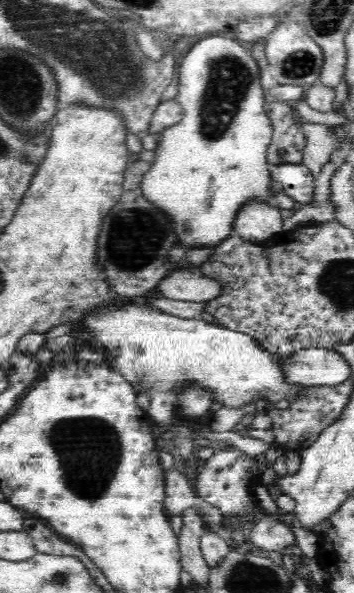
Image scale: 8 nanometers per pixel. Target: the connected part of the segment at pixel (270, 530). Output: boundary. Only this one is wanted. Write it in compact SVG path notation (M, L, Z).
M259 509L261 518L250 532L251 542L265 550L283 550L296 545L295 534L285 522L267 519L267 513Z

